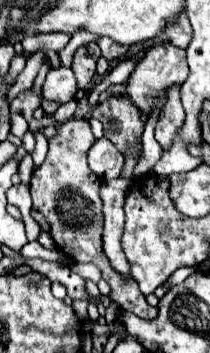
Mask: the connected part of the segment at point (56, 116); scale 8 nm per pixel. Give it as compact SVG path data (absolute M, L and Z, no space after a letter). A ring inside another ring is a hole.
M73 99L68 103L60 105L57 111L53 114L45 114L45 117L53 118L56 121L57 126L59 124L65 123L69 118L72 117L76 108L78 106L78 102Z

